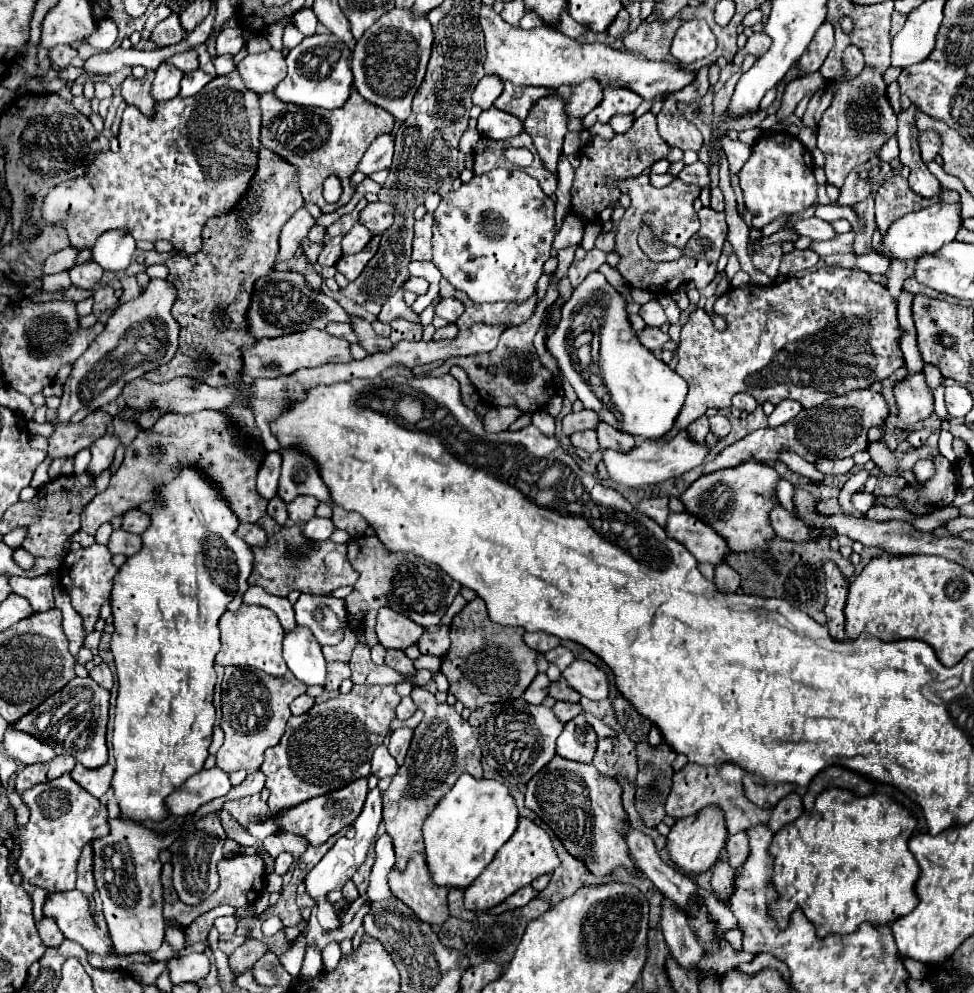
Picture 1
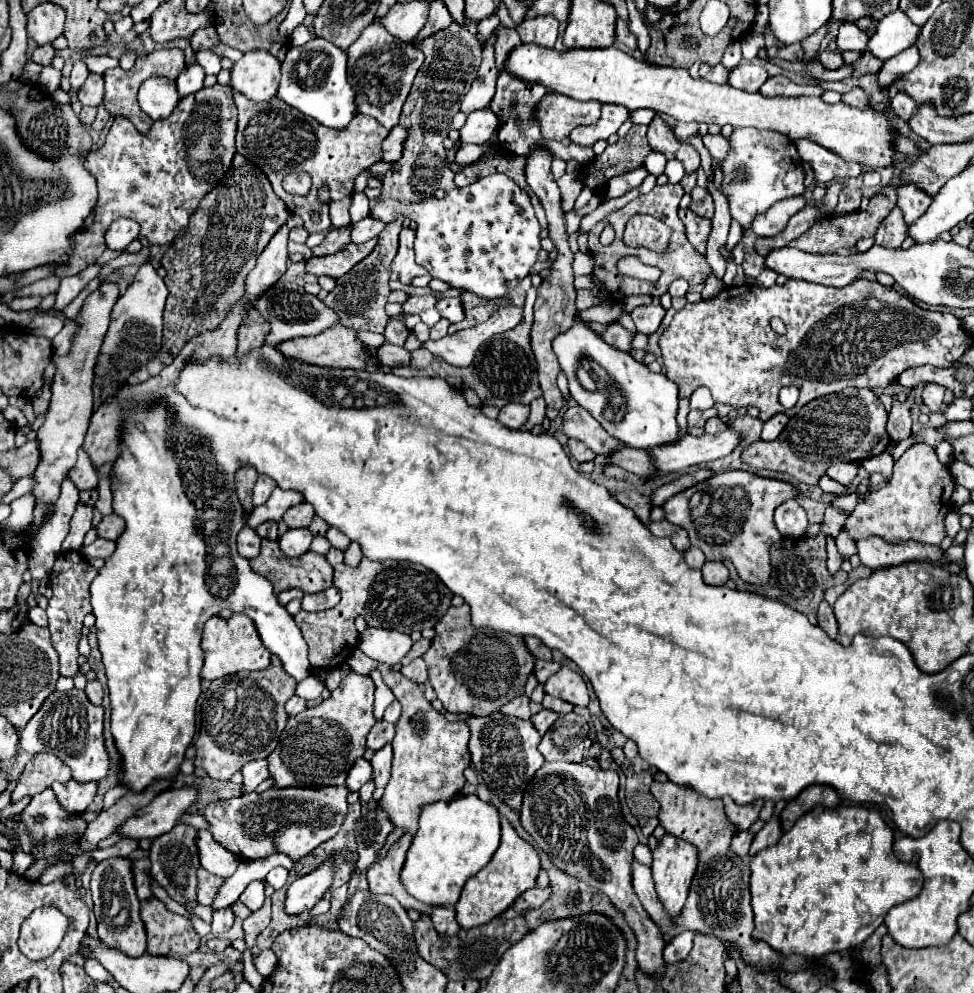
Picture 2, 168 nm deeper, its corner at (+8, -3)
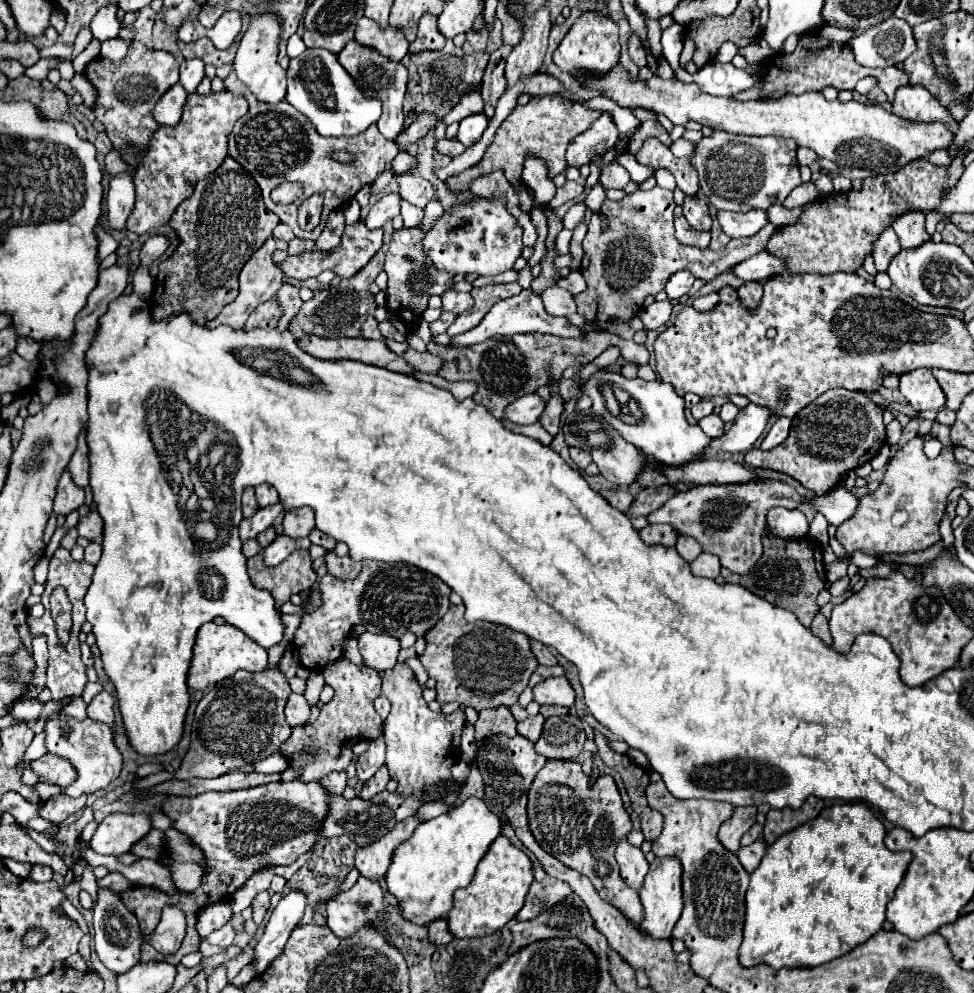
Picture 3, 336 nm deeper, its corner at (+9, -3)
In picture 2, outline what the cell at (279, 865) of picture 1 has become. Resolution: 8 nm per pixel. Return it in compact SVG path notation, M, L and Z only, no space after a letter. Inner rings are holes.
M275 867L275 869L271 869L269 873L267 873L267 877L265 877L265 883L269 883L273 889L281 889L283 885L285 885L285 881L287 881L287 869L285 867Z

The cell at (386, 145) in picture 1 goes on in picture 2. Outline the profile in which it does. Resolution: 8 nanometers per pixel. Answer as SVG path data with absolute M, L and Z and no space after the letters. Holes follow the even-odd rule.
M399 125L393 127L389 131L389 135L385 137L385 141L381 143L381 149L383 149L383 155L381 155L381 161L385 163L395 163L399 157L401 157L401 147L403 147L403 141L407 137L407 131L401 129Z

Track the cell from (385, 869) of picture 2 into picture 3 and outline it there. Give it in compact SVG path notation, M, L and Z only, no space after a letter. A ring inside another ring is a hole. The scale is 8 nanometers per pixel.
M412 815L412 817L396 823L396 827L392 827L392 831L388 831L376 843L356 847L356 869L368 879L382 881L388 871L388 865L392 861L394 847L400 845L404 839L408 839L414 833L418 823L420 823L418 815Z

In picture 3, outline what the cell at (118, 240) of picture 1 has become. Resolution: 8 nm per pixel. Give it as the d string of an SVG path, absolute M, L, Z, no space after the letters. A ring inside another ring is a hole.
M118 173L110 181L108 189L108 227L122 229L132 209L134 209L132 173Z

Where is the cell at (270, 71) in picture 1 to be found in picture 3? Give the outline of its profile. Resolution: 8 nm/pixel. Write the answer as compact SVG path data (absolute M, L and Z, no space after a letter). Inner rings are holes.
M258 13L252 17L246 33L240 39L234 71L238 79L248 85L248 89L264 103L280 103L286 97L286 71L278 65L278 43L282 35L282 19L276 13Z

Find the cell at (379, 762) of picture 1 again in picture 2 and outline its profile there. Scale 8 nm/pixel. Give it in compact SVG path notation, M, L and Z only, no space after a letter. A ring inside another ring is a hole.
M361 757L361 759L357 759L355 765L351 767L345 785L347 785L349 791L359 791L367 781L371 781L371 777L373 777L373 767L371 767L371 763L369 763L367 759Z

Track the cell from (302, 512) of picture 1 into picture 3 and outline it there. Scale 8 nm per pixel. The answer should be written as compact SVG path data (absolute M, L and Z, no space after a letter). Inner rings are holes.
M300 507L294 511L288 511L284 515L284 535L292 537L292 539L302 539L308 537L310 531L314 529L314 511L308 507Z

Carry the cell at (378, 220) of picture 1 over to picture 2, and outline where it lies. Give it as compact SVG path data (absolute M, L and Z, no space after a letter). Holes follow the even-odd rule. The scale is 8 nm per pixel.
M501 173L481 177L467 187L457 187L443 199L429 197L417 205L379 199L369 215L373 215L373 219L383 219L386 224L394 221L397 215L415 221L415 261L425 267L431 277L455 289L471 291L485 301L501 299L513 291L513 287L531 273L537 253L541 251L541 225L535 217L529 193Z

